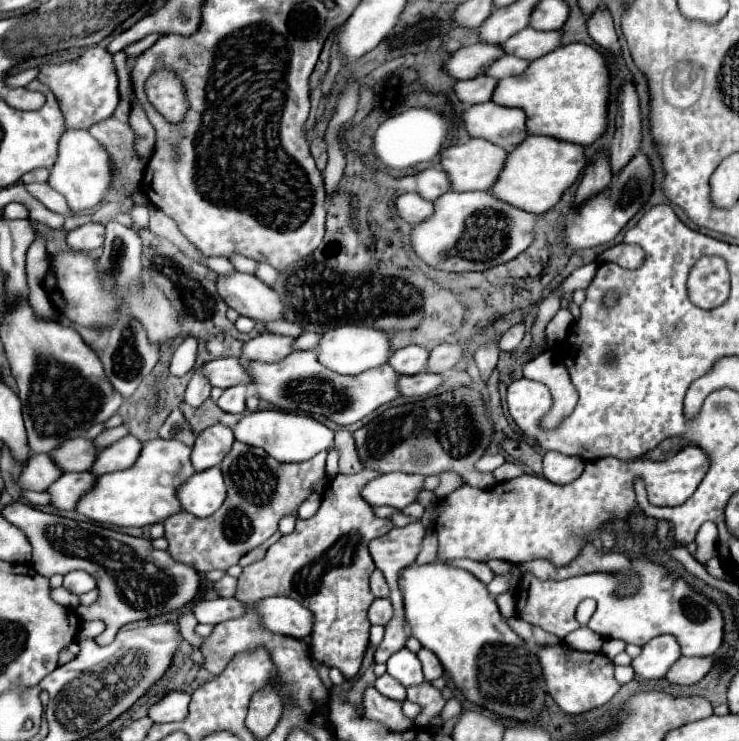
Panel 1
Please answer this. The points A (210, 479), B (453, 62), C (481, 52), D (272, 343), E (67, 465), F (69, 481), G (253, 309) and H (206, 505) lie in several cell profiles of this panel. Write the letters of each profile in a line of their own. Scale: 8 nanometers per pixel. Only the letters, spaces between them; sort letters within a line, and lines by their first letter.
A H
B C
D
E
F
G

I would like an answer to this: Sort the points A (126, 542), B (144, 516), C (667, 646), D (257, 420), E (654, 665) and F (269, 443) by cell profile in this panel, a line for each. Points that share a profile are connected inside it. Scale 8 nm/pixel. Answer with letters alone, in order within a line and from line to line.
A
B
C E
D F

